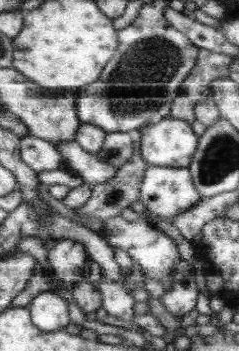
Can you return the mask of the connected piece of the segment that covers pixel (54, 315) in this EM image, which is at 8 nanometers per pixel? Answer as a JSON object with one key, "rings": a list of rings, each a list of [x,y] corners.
{"rings":[[[52,291],[38,294],[26,308],[32,314],[33,324],[42,331],[60,331],[68,327],[68,322],[70,322],[66,300],[62,300],[58,294],[52,294]]]}

